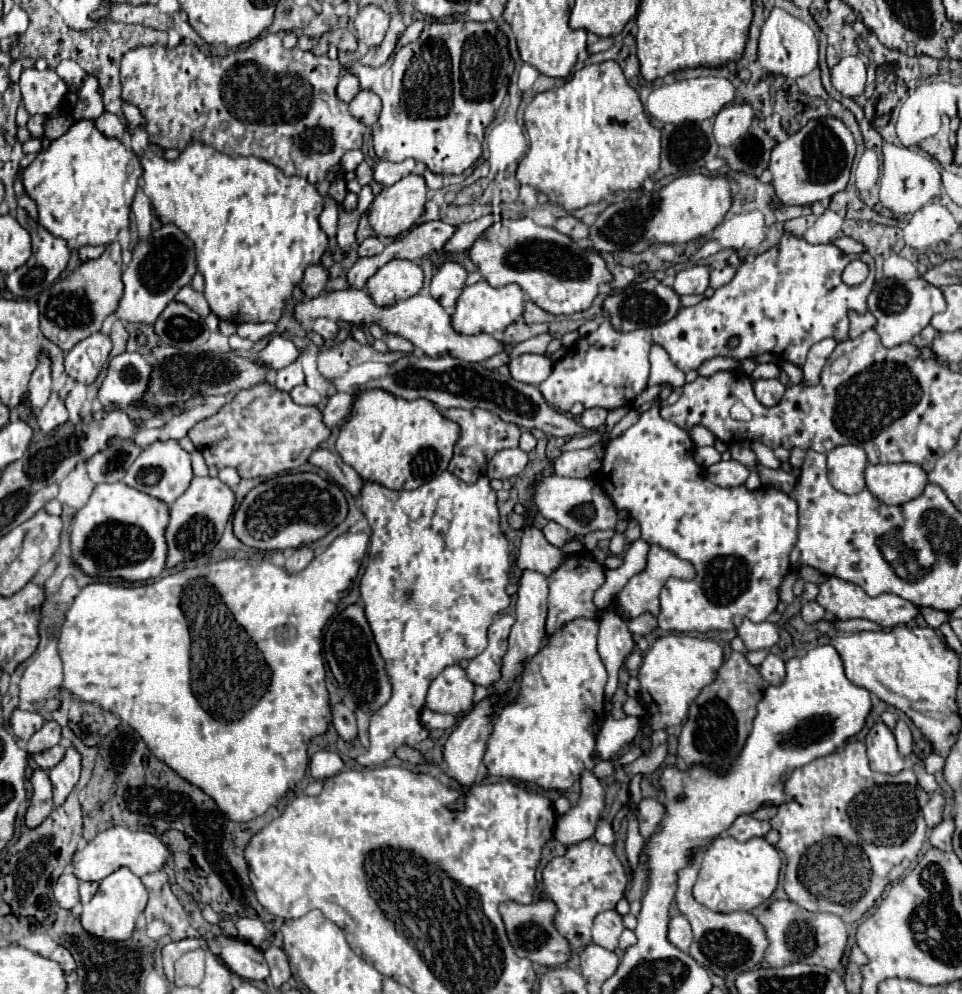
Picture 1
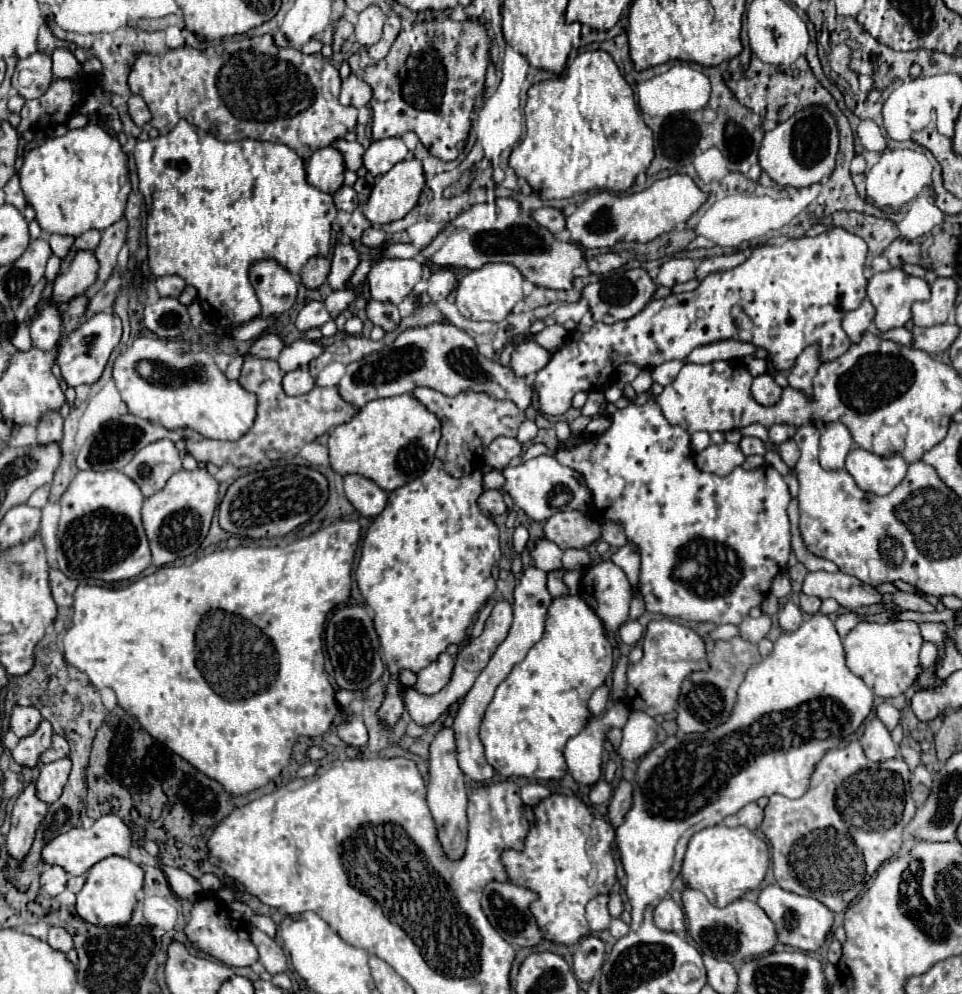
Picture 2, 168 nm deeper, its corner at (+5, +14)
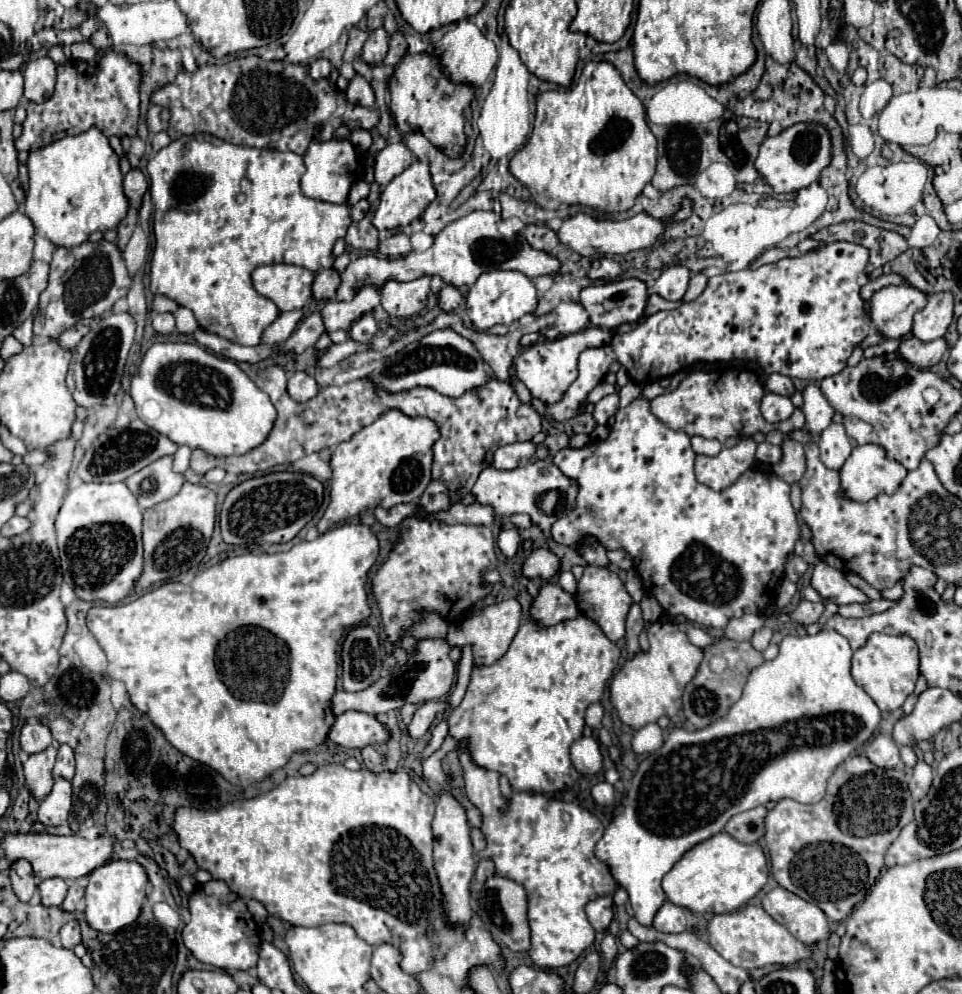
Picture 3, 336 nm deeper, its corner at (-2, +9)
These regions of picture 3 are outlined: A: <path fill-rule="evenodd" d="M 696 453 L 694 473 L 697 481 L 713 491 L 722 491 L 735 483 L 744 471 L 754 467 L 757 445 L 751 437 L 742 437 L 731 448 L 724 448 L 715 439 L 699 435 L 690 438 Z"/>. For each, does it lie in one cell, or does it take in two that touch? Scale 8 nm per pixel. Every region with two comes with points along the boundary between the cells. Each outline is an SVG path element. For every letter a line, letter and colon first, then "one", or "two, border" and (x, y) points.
A: two, border (723, 447), (713, 455), (696, 454)

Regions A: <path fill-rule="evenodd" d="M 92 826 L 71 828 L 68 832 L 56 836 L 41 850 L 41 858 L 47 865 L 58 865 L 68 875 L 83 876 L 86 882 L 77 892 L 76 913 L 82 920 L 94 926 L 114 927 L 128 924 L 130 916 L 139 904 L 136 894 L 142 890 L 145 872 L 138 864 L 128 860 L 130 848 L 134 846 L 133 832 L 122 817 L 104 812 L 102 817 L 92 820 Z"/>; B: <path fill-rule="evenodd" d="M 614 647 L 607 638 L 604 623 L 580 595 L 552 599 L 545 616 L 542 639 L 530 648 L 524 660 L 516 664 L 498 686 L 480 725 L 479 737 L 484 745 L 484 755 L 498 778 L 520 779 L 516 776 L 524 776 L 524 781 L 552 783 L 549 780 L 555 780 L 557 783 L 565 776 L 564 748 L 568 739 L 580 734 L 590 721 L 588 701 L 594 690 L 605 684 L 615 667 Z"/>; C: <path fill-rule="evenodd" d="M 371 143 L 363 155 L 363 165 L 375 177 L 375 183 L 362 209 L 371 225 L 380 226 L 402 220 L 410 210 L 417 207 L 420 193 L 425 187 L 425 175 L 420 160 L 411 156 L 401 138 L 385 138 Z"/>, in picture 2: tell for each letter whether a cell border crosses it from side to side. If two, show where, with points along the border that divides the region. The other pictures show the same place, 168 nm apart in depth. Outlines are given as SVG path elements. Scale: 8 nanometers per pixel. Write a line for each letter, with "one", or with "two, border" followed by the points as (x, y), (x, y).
A: two, border (127, 858), (117, 854), (108, 855), (96, 862), (84, 874)
B: one
C: two, border (410, 157), (398, 161), (384, 173), (375, 177)

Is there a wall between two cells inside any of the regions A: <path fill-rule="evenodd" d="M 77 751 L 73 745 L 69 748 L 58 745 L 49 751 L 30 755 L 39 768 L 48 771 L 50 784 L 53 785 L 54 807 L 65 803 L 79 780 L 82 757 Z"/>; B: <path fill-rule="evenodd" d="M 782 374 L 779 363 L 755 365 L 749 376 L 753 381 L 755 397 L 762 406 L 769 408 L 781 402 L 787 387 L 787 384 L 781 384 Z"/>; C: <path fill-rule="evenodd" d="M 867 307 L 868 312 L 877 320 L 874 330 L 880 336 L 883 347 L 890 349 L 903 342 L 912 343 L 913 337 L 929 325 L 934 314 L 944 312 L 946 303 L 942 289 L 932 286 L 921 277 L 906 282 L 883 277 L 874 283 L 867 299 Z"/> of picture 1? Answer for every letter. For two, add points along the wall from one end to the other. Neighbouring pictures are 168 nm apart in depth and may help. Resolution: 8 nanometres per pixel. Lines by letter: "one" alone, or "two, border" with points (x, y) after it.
A: two, border (66, 748), (64, 756), (60, 761), (54, 767), (47, 770)
B: two, border (780, 379), (759, 378), (753, 381)
C: one

